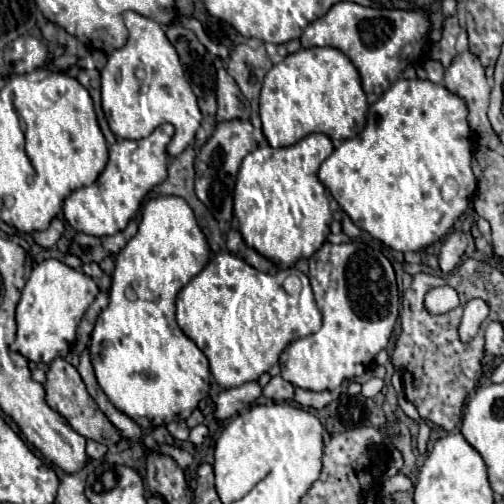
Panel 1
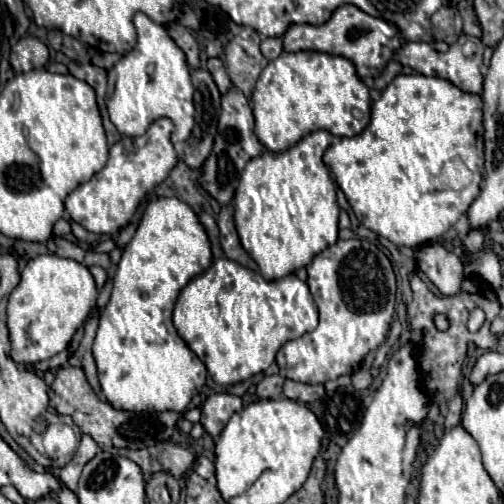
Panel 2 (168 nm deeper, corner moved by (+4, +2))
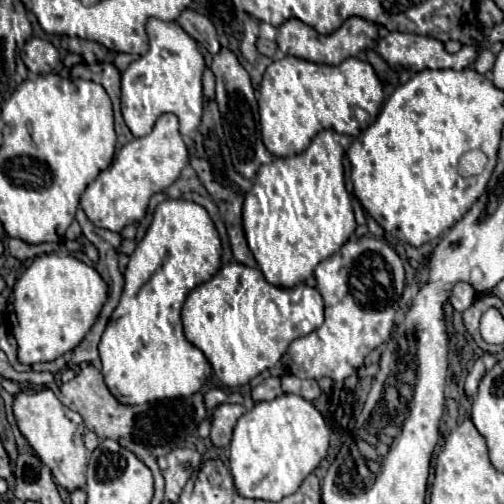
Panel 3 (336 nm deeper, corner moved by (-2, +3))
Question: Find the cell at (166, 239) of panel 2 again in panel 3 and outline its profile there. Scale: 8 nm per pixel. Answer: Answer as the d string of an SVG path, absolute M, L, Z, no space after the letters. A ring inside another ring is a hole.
M183 199L159 203L143 241L129 257L121 301L99 343L101 373L119 403L145 405L201 389L211 369L205 355L183 337L181 305L193 287L211 279L220 267L221 241L207 211Z

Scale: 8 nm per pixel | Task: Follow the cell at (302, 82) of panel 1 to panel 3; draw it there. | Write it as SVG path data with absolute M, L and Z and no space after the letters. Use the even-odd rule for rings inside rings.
M283 57L273 61L261 81L259 89L259 121L261 137L269 153L275 157L287 157L301 153L309 147L311 139L323 129L335 129L337 133L357 137L367 125L371 125L383 105L383 87L373 67L359 57L349 57L341 65L331 67L323 63L311 63L299 57ZM355 107L369 113L365 123L359 123L353 115Z

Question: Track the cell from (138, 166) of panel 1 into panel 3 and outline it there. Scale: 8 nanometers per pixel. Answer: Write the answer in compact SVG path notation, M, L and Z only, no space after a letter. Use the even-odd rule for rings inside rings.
M161 115L147 137L139 137L123 145L111 167L99 173L99 177L87 185L81 195L81 209L95 227L109 231L121 231L129 223L139 223L145 217L149 197L169 187L187 165L187 147L179 133L179 119L175 115Z

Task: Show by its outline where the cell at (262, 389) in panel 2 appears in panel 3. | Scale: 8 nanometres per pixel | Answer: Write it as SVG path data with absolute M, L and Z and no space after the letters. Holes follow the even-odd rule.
M267 377L261 385L253 387L251 395L255 401L267 401L267 399L275 399L279 397L283 391L281 391L281 379L279 377Z

